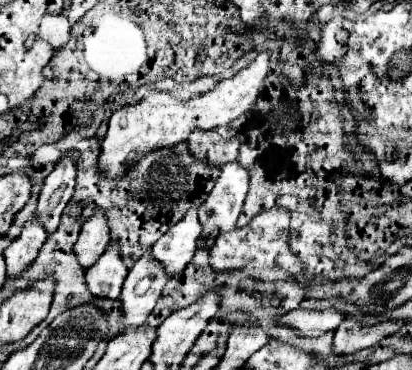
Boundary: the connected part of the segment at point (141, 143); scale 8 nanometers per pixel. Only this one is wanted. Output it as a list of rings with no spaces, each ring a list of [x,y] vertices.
[[[259,52],[255,60],[249,62],[249,66],[241,68],[235,76],[217,82],[205,94],[193,96],[189,100],[181,100],[171,92],[149,92],[149,96],[143,98],[141,102],[127,104],[115,110],[111,114],[109,130],[101,146],[99,170],[109,178],[115,178],[125,172],[127,164],[137,162],[143,154],[161,146],[173,146],[177,142],[185,142],[195,128],[201,130],[219,128],[243,116],[247,110],[251,110],[251,106],[257,102],[257,98],[263,92],[265,80],[269,76],[269,62],[271,62],[271,52]]]

